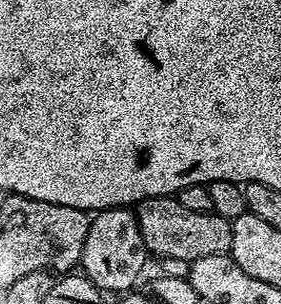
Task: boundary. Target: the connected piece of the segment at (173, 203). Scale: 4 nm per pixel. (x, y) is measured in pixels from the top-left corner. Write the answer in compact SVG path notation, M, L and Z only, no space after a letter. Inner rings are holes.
M175 196L151 197L139 202L135 214L142 231L144 246L148 248L153 258L169 257L172 261L191 263L204 259L206 255L231 254L232 252L230 221L222 219L222 215L214 212L190 211L187 207L182 207L182 203Z

